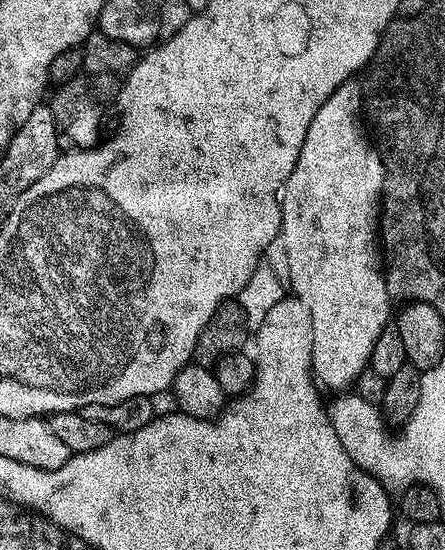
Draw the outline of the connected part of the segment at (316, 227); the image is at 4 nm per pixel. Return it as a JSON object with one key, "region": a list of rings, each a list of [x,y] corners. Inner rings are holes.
{"region":[[[352,80],[341,84],[321,108],[317,108],[317,116],[313,116],[313,124],[309,124],[309,136],[305,136],[305,144],[301,144],[301,156],[289,176],[289,180],[283,185],[281,201],[283,204],[283,228],[281,231],[281,246],[287,253],[287,274],[289,286],[293,289],[294,297],[301,298],[305,308],[309,308],[309,316],[313,316],[313,356],[311,357],[311,372],[320,387],[339,386],[335,388],[347,388],[354,383],[357,376],[363,370],[368,369],[373,352],[373,344],[377,344],[377,336],[389,325],[387,318],[391,314],[392,299],[387,292],[387,280],[381,269],[381,235],[379,232],[379,216],[381,213],[381,195],[383,192],[383,162],[379,158],[379,151],[363,135],[359,127],[359,118],[363,110],[363,87],[358,81]]]}

